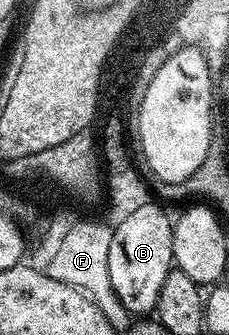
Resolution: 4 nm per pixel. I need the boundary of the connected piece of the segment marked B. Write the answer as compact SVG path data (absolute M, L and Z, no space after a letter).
M156 202L139 207L130 218L126 218L121 224L115 225L112 229L109 248L109 272L110 283L114 293L122 302L122 306L131 313L133 317L140 318L151 313L158 302L158 294L162 290L162 282L166 274L172 271L174 261L172 259L172 225L173 221L159 208L161 205Z

